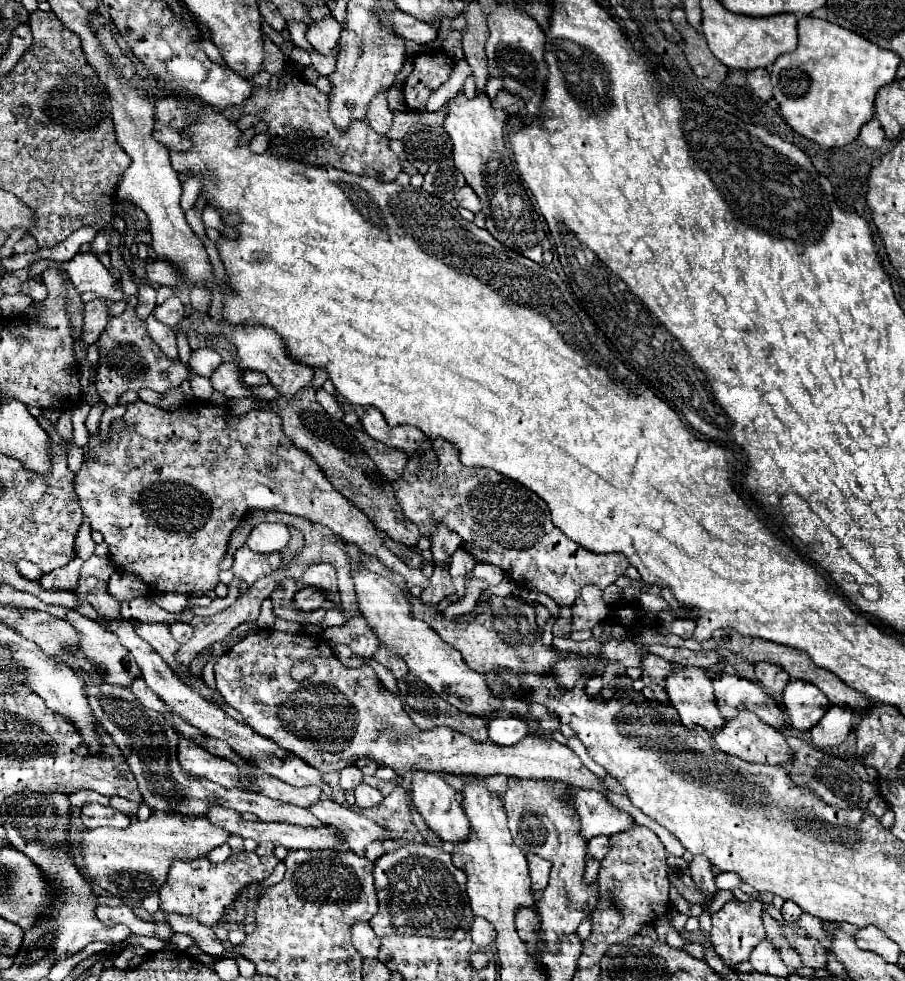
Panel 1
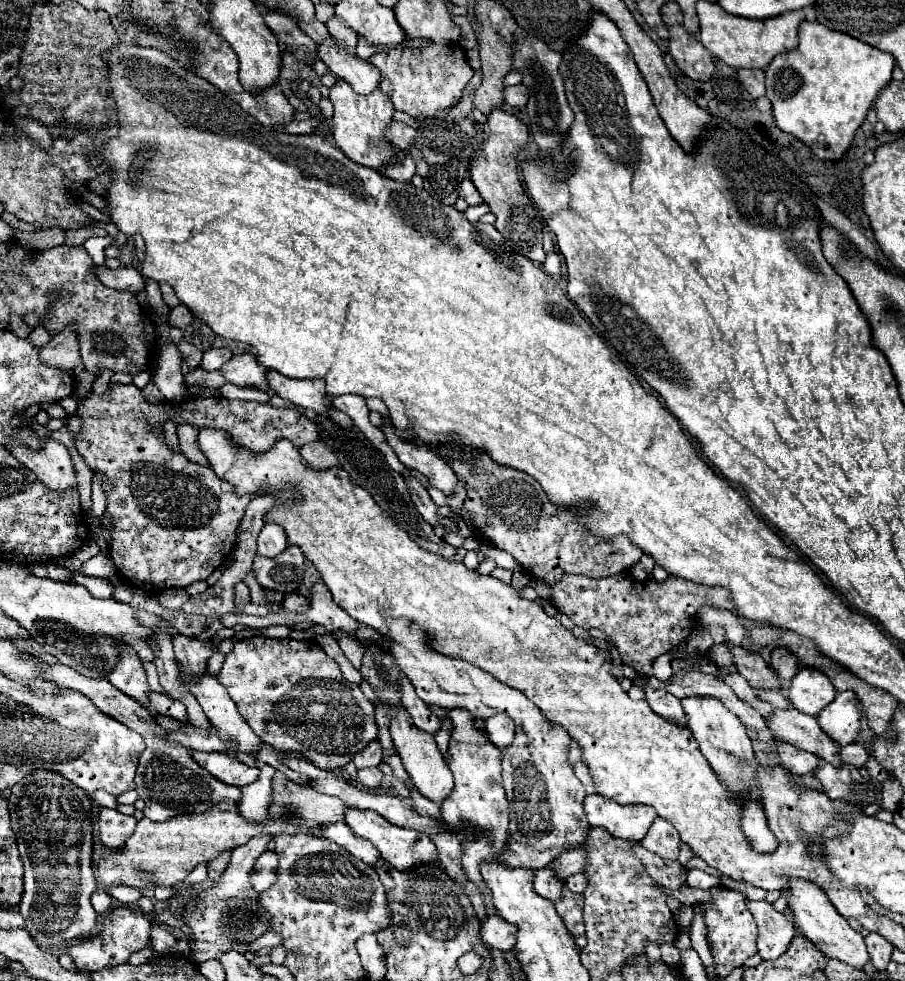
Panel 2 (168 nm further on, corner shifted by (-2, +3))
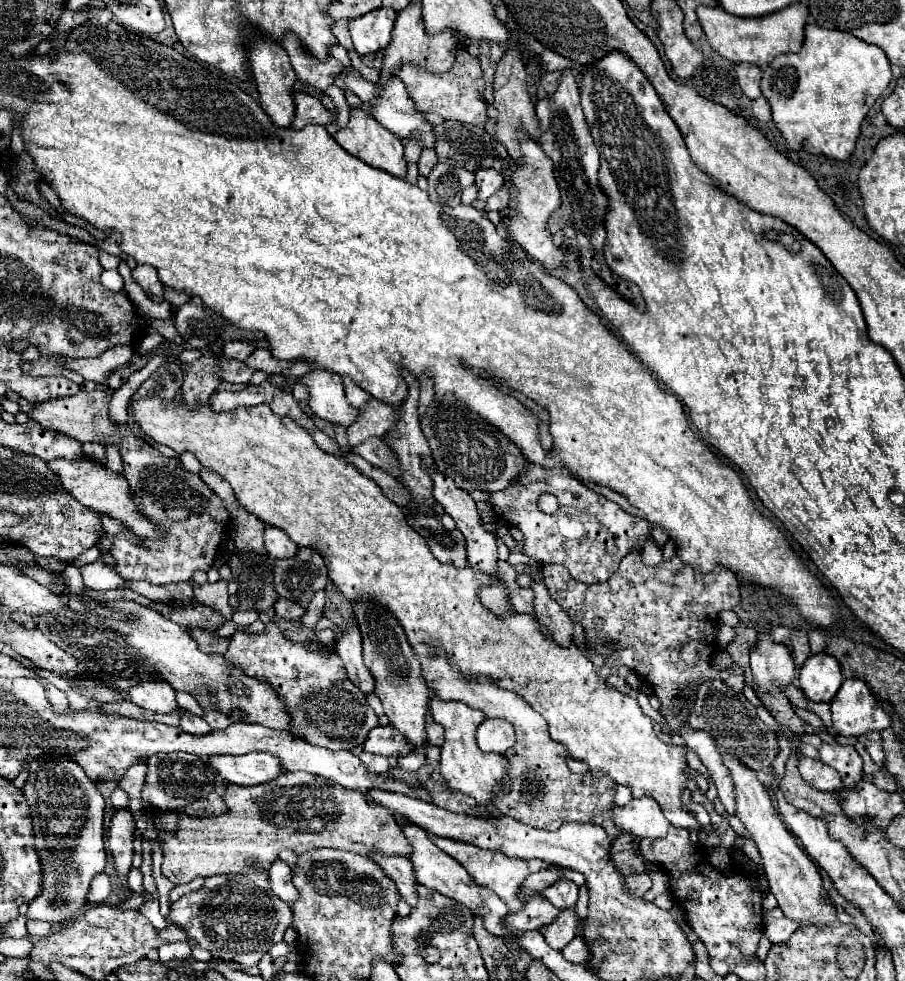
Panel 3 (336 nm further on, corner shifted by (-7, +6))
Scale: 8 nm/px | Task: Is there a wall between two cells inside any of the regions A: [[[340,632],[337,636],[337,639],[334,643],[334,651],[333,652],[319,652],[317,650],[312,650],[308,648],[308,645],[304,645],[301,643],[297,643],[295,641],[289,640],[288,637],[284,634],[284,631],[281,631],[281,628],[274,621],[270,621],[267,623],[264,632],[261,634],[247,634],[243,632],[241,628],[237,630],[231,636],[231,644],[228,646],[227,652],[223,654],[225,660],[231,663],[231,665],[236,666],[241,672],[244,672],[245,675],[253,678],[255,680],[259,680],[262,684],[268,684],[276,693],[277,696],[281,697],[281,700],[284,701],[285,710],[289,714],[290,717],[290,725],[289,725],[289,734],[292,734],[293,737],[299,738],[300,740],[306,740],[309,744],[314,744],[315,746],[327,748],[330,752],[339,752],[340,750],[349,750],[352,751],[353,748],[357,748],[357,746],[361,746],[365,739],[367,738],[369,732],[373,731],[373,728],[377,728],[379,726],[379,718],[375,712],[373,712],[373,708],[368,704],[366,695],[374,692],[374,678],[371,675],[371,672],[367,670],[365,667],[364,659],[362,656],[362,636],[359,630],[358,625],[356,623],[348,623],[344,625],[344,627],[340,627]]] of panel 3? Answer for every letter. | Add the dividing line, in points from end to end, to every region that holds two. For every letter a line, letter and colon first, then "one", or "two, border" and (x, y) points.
A: two, border (334, 650), (340, 657), (346, 671), (346, 676), (365, 695)

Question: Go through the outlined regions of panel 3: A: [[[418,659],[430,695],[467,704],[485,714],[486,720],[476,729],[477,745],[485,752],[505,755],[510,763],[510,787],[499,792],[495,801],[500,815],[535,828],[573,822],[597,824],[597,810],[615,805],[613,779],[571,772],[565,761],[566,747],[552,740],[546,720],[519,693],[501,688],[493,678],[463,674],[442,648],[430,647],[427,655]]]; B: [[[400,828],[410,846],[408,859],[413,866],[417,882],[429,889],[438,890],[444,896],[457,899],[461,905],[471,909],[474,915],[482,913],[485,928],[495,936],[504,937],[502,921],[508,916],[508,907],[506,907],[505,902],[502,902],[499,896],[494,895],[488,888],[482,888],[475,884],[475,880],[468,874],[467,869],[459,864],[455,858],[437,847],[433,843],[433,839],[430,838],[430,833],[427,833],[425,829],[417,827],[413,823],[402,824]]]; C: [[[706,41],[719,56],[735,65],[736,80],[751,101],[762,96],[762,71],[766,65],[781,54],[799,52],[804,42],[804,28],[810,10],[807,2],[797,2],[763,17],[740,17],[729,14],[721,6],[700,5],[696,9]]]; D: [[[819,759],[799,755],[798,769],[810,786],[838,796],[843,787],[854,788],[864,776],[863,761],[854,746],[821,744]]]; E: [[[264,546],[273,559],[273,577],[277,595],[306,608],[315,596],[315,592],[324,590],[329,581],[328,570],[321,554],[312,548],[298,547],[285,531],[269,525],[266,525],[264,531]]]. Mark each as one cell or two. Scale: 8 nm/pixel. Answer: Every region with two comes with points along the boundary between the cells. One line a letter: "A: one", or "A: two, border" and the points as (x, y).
A: two, border (486, 717), (504, 718), (513, 728), (515, 741), (504, 754)
B: one
C: two, border (735, 65), (747, 61), (762, 68)
D: two, border (819, 759), (828, 763), (840, 775), (844, 786)
E: two, border (298, 547), (289, 557), (272, 558)

